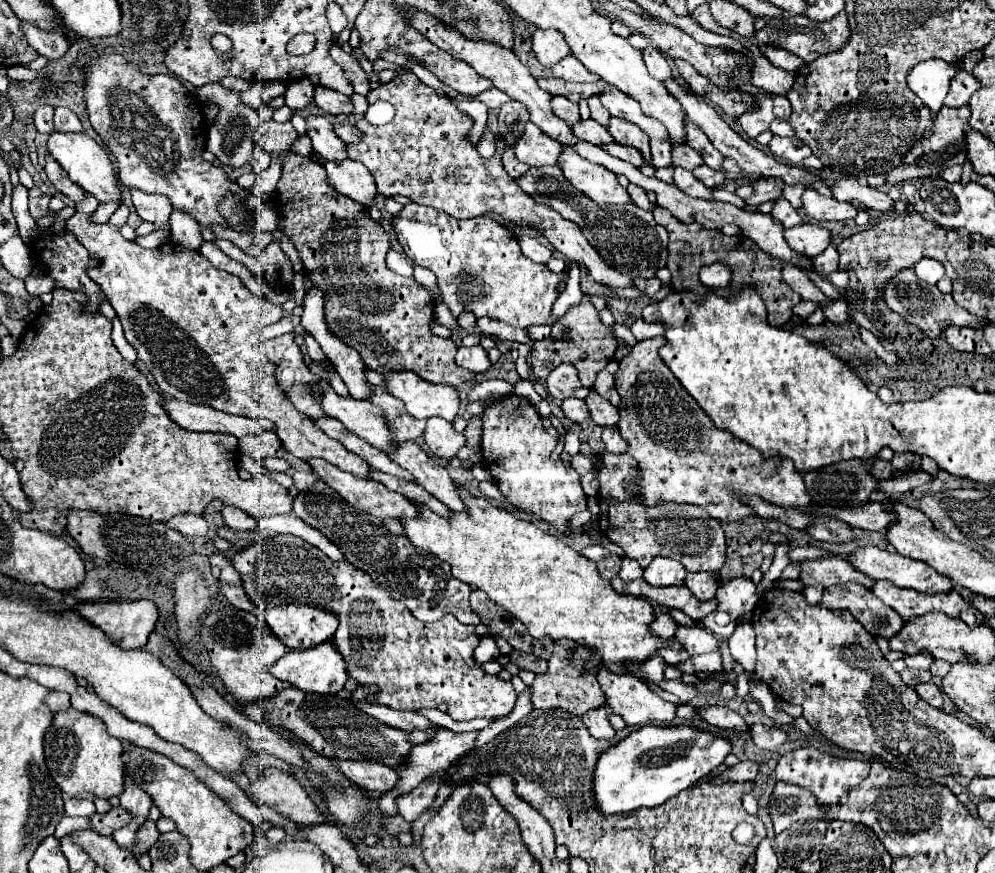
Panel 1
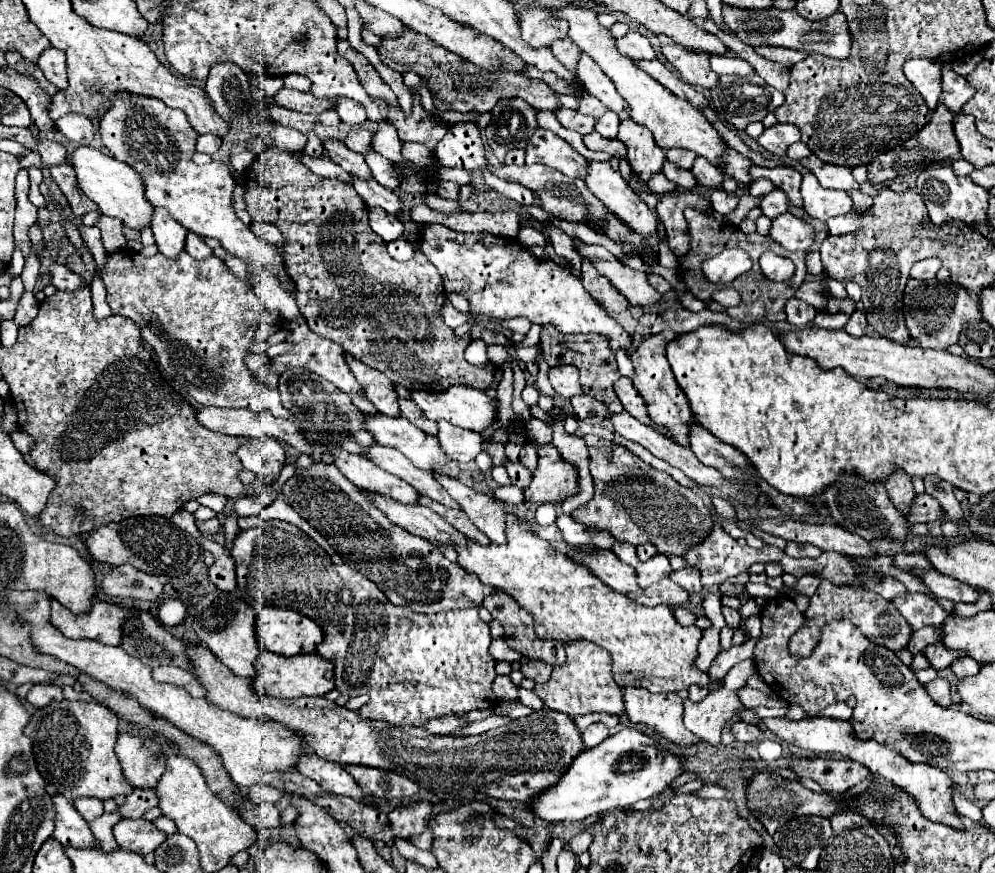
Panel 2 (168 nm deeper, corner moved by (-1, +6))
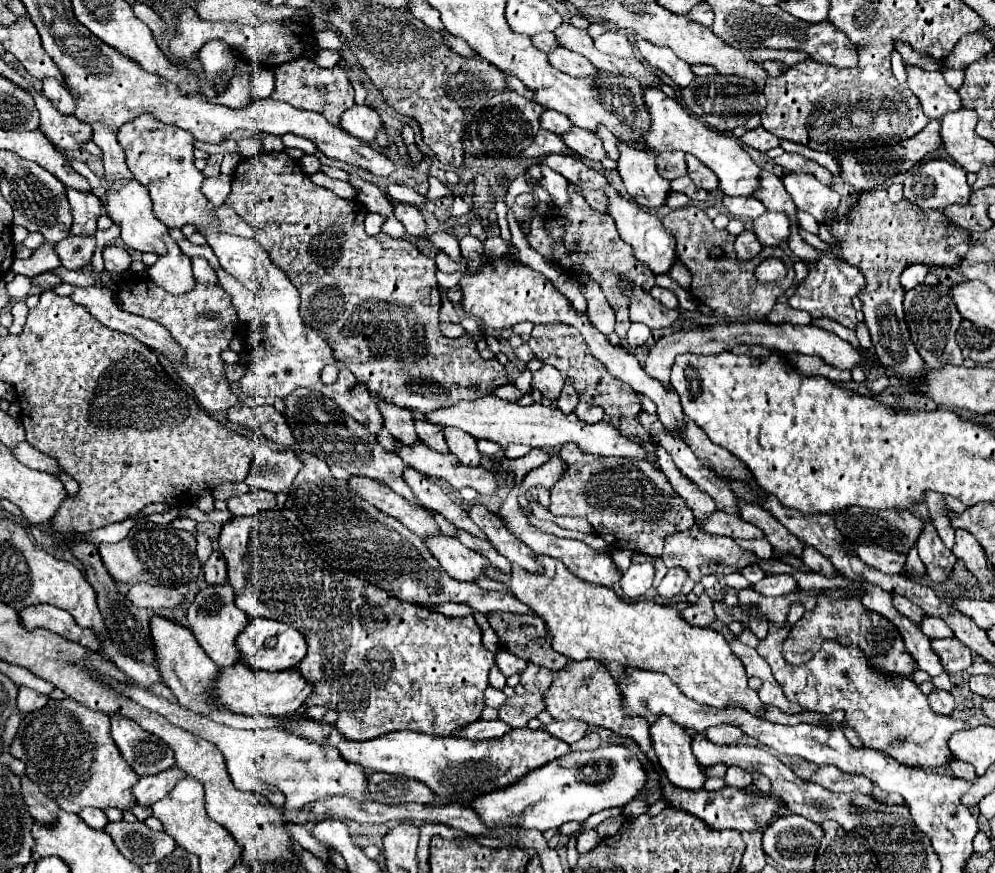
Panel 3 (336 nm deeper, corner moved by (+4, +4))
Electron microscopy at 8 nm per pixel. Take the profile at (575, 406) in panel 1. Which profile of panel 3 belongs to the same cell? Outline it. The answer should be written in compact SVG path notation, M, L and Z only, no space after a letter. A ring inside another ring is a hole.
M579 403L573 413L575 413L581 421L587 421L587 423L599 423L599 421L603 421L603 411L601 411L601 407L597 407L597 405Z

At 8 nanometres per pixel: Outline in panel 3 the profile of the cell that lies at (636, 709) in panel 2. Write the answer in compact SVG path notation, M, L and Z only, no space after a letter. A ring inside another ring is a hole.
M659 719L651 729L653 749L667 779L681 789L699 791L705 785L705 773L691 753L691 737L671 719Z

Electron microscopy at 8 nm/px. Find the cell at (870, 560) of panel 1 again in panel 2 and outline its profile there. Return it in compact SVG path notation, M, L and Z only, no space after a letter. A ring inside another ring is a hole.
M910 569L910 575L918 577L926 585L926 589L938 599L950 599L954 603L958 603L958 601L972 603L978 599L976 589L972 589L970 585L966 585L954 577L946 577L946 575L938 573L936 569Z

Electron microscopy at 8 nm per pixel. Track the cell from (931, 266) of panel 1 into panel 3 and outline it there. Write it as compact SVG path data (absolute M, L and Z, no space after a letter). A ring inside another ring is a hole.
M911 265L911 267L905 267L905 271L901 273L901 285L905 291L909 289L915 289L923 283L925 275L929 273L929 267L925 265Z

